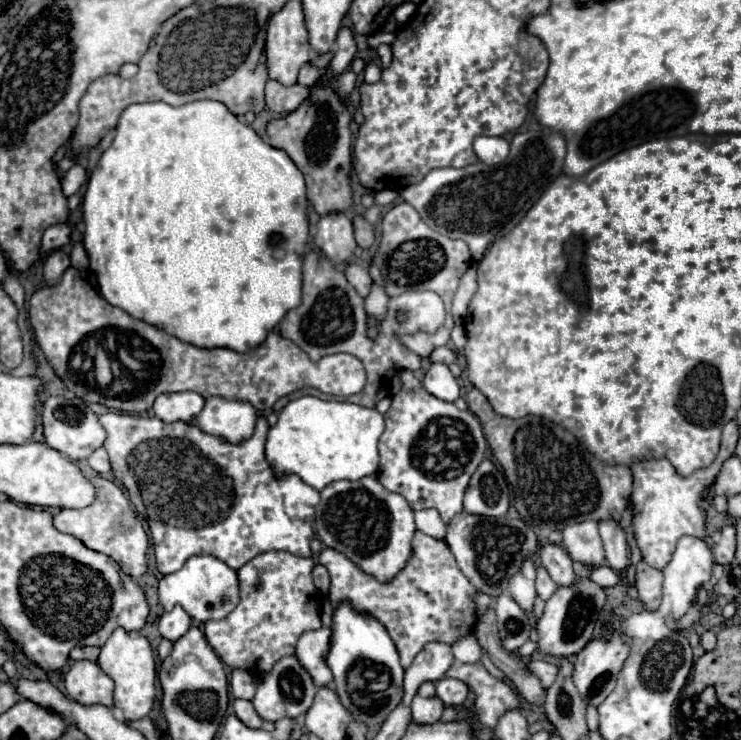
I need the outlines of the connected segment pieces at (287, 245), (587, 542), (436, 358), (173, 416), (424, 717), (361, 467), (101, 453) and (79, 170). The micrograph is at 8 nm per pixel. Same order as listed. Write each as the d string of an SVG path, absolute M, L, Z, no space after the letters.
M197 100L183 106L169 106L165 102L131 104L117 124L117 136L103 152L97 168L89 176L87 192L83 196L85 236L83 246L91 260L91 270L97 276L103 298L133 318L153 324L183 342L199 348L231 348L235 352L249 352L265 340L265 336L279 324L285 312L301 304L301 260L307 244L307 196L305 178L293 164L285 150L263 142L257 132L239 122L225 104L217 100Z
M595 520L567 524L563 528L563 546L567 554L581 564L589 564L593 568L605 564L599 526Z
M441 346L441 348L435 348L429 356L431 362L445 362L445 364L453 364L457 360L457 354L451 346Z
M165 392L155 398L153 412L165 422L185 420L191 422L203 410L203 396L197 392Z
M415 696L413 704L411 704L411 718L415 724L433 724L435 722L435 714L443 712L443 704L437 698L423 698L423 696Z
M301 396L291 400L281 412L275 426L269 428L265 458L275 476L297 474L305 484L323 490L335 480L359 480L377 472L377 440L385 430L383 416L377 410L351 402L319 400Z
M97 448L97 450L95 450L91 456L89 456L87 464L89 464L89 466L95 470L95 472L101 472L101 474L105 474L105 472L109 472L109 470L111 470L109 456L107 456L105 448Z
M73 166L73 168L63 176L63 180L61 180L61 184L63 184L63 194L65 194L65 196L75 194L75 192L83 186L85 180L87 180L85 168L83 168L83 166Z

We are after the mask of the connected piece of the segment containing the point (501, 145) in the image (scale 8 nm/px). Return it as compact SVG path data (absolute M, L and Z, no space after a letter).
M479 136L475 138L475 154L483 164L499 164L501 160L505 160L505 156L509 154L509 144L505 138L495 138L495 136Z

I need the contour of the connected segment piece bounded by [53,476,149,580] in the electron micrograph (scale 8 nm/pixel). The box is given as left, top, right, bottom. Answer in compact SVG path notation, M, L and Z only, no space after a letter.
M91 478L95 488L97 488L97 500L81 510L61 510L55 514L53 524L59 532L69 532L71 536L77 536L87 548L95 552L103 552L109 558L117 560L121 570L135 580L141 578L147 572L147 548L149 548L149 538L143 530L143 524L133 510L131 502L125 498L119 486L105 478Z

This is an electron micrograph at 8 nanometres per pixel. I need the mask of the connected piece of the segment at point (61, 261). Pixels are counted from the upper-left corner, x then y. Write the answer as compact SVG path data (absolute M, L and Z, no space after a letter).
M63 250L51 252L49 258L45 260L45 266L43 266L43 274L45 274L47 284L55 284L67 268L69 268L69 256Z

